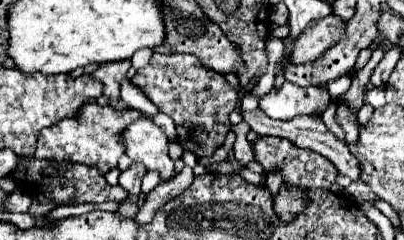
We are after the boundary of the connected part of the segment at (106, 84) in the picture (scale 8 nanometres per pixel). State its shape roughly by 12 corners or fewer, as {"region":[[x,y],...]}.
{"region":[[131,60],[99,66],[91,76],[103,82],[103,96],[117,100]]}

